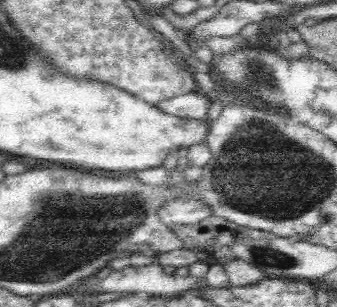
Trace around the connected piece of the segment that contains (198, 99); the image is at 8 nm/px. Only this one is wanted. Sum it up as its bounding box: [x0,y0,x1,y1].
[159,91,211,121]

